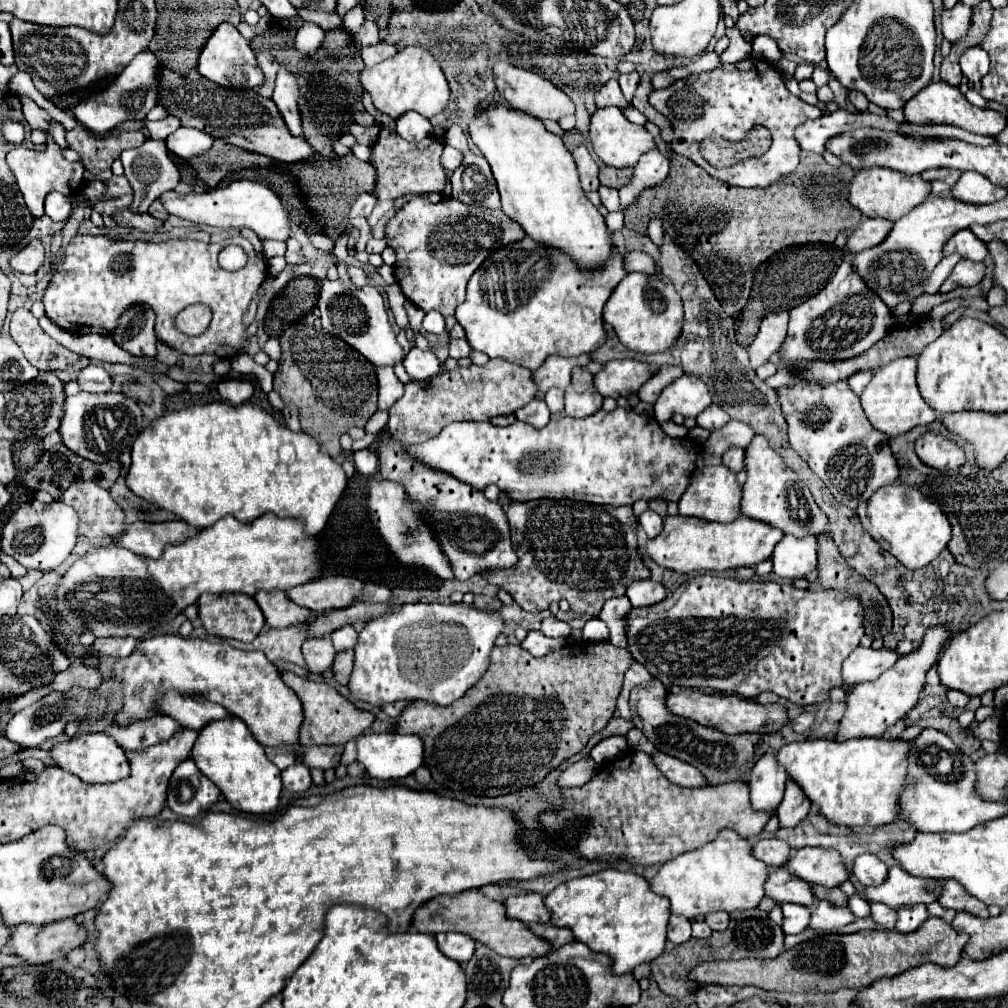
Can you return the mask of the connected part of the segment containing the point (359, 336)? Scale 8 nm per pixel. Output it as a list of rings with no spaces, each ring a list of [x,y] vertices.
[[[323,280],[319,288],[317,308],[323,314],[323,328],[329,334],[339,336],[343,342],[353,346],[359,354],[363,354],[373,366],[395,366],[403,362],[405,352],[397,342],[397,334],[393,332],[383,298],[377,288],[363,286],[353,288],[351,282],[343,280]]]

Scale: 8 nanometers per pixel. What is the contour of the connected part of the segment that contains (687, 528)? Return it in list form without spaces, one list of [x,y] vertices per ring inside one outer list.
[[[677,514],[665,518],[665,526],[661,534],[647,540],[643,550],[649,554],[649,558],[655,564],[673,572],[681,572],[681,574],[689,574],[695,570],[721,572],[727,568],[757,566],[759,562],[769,560],[781,538],[783,538],[781,530],[775,530],[773,526],[757,522],[743,514],[729,524],[717,524],[717,522],[707,522],[707,520]]]

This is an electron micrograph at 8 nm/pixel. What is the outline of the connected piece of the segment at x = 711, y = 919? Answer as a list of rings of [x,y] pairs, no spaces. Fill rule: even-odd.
[[[715,912],[705,916],[705,922],[709,924],[711,930],[725,930],[729,924],[729,914],[727,912]]]

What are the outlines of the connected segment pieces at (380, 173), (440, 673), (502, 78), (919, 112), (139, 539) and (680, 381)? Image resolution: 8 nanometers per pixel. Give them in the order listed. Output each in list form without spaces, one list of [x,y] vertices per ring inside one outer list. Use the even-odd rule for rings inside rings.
[[[381,128],[379,138],[375,142],[373,160],[371,164],[377,168],[377,188],[375,196],[381,200],[397,200],[407,194],[431,194],[431,192],[443,192],[447,184],[447,170],[441,166],[441,152],[443,152],[443,140],[435,136],[427,136],[421,142],[405,142],[397,136],[397,132],[389,128]]]
[[[405,604],[395,614],[385,614],[375,622],[367,622],[355,644],[355,666],[349,680],[351,696],[371,706],[385,706],[397,700],[421,700],[437,706],[449,706],[461,698],[489,668],[491,650],[497,636],[505,628],[505,620],[495,608],[477,608],[465,604]]]
[[[497,62],[493,66],[493,80],[497,84],[497,90],[499,94],[505,98],[505,102],[515,108],[515,110],[521,110],[525,114],[531,114],[539,120],[543,118],[551,118],[551,120],[559,120],[561,116],[567,116],[567,114],[573,114],[575,112],[575,106],[573,102],[567,98],[567,94],[563,94],[559,88],[555,88],[549,80],[529,72],[529,70],[523,70],[523,68],[517,68],[517,66],[511,66],[507,62]]]
[[[939,80],[939,82],[931,82],[929,86],[925,86],[919,94],[915,94],[907,104],[905,104],[905,120],[913,122],[913,124],[953,124],[959,126],[963,130],[975,132],[975,134],[983,134],[983,136],[995,136],[999,134],[1005,126],[1007,126],[1007,118],[1001,116],[995,110],[985,110],[985,108],[977,108],[973,106],[961,92],[959,88]]]
[[[181,520],[161,522],[161,524],[135,522],[135,524],[129,524],[115,538],[115,544],[123,546],[139,556],[145,556],[145,558],[159,558],[165,544],[179,542],[197,532],[199,532],[199,528],[193,528]]]
[[[683,374],[669,384],[654,404],[654,418],[659,424],[671,420],[673,414],[685,418],[697,418],[705,408],[711,406],[711,396],[703,380]]]

